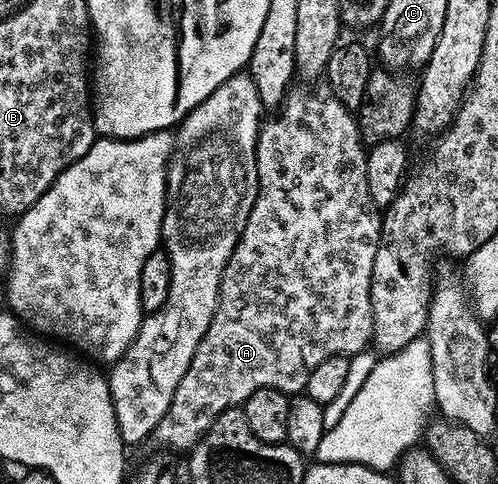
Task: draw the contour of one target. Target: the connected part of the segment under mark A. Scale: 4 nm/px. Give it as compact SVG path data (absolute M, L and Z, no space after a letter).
M321 86L317 92L296 92L289 91L284 97L284 103L280 105L275 114L263 121L258 134L258 142L256 143L256 161L258 162L258 198L254 202L254 210L250 210L250 218L246 222L246 226L242 230L242 234L238 238L238 246L234 246L234 254L230 254L230 262L226 266L226 270L222 274L222 282L220 283L220 293L218 294L218 306L214 318L210 322L210 326L206 330L206 334L202 338L202 342L198 342L198 350L194 350L194 358L190 362L190 366L186 370L186 374L182 378L182 382L178 382L178 390L174 390L174 402L170 402L170 410L166 410L166 414L162 418L162 422L158 422L158 426L152 431L151 439L157 440L164 448L173 448L176 452L187 453L195 448L196 443L204 437L210 430L210 426L214 426L214 422L226 410L243 405L246 398L250 398L250 394L254 394L254 390L262 390L263 388L273 388L274 390L282 390L289 394L303 393L306 386L306 378L310 378L310 373L318 370L318 366L322 366L322 362L326 362L326 358L331 356L347 356L352 357L356 352L365 351L369 347L372 340L372 307L370 306L370 286L372 285L372 275L374 274L374 254L378 254L378 246L380 245L380 222L382 219L381 209L376 207L374 198L370 198L370 186L366 186L366 158L368 153L364 139L360 137L360 122L355 111L347 108L327 86Z

